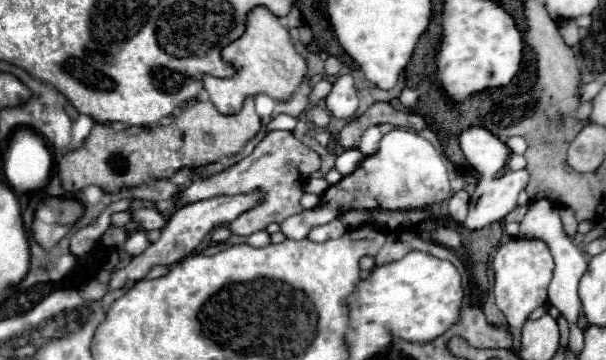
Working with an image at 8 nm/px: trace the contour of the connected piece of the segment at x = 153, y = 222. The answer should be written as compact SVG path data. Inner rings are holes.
M138 208L138 210L134 210L132 220L138 222L144 230L160 230L166 224L164 216L154 208Z

